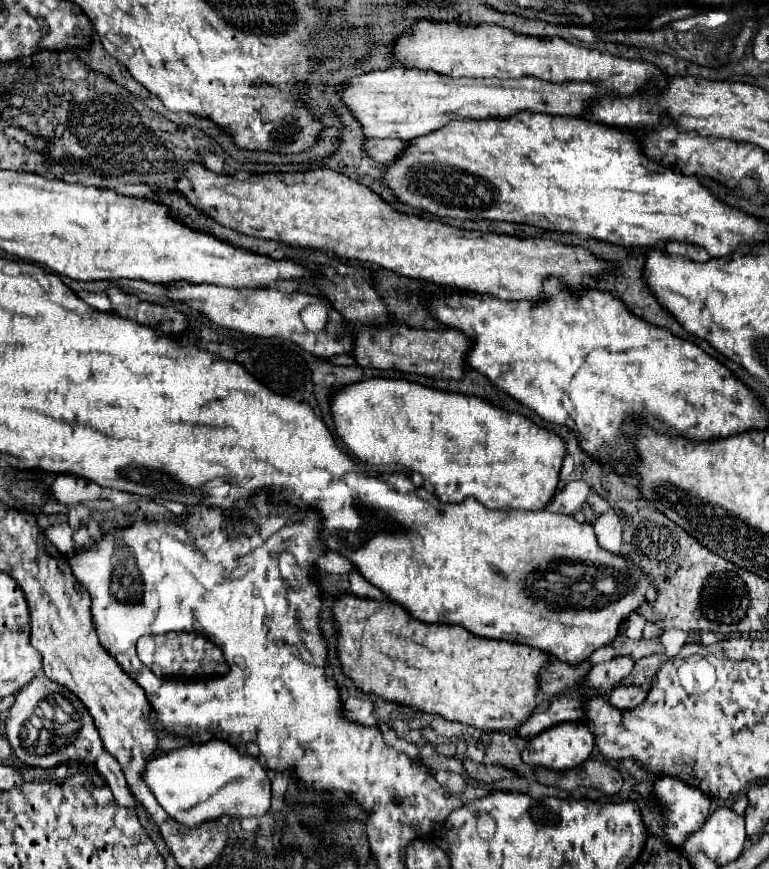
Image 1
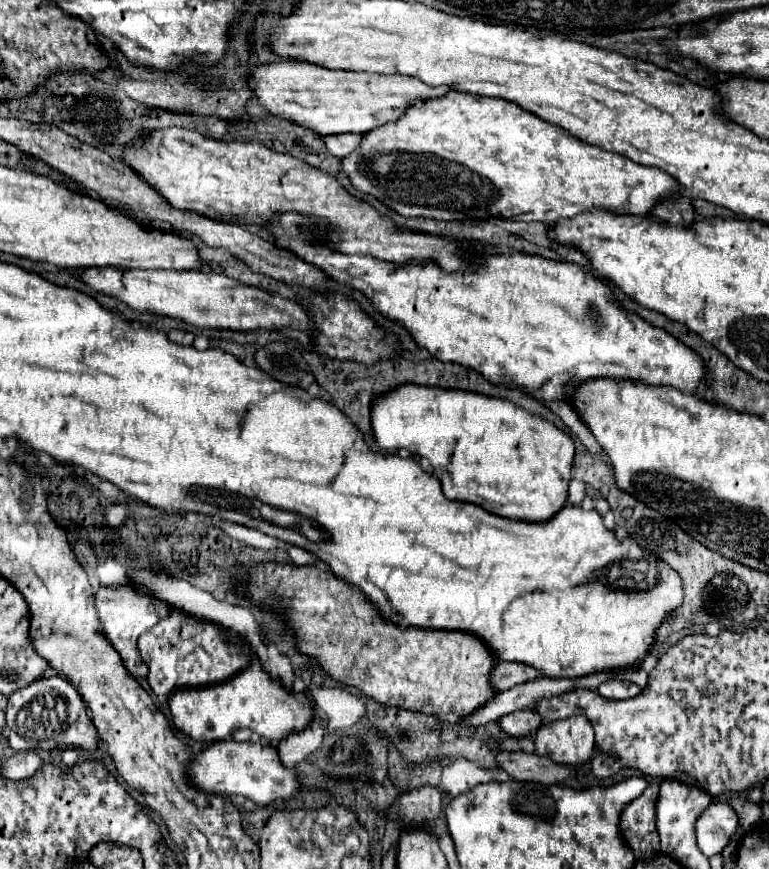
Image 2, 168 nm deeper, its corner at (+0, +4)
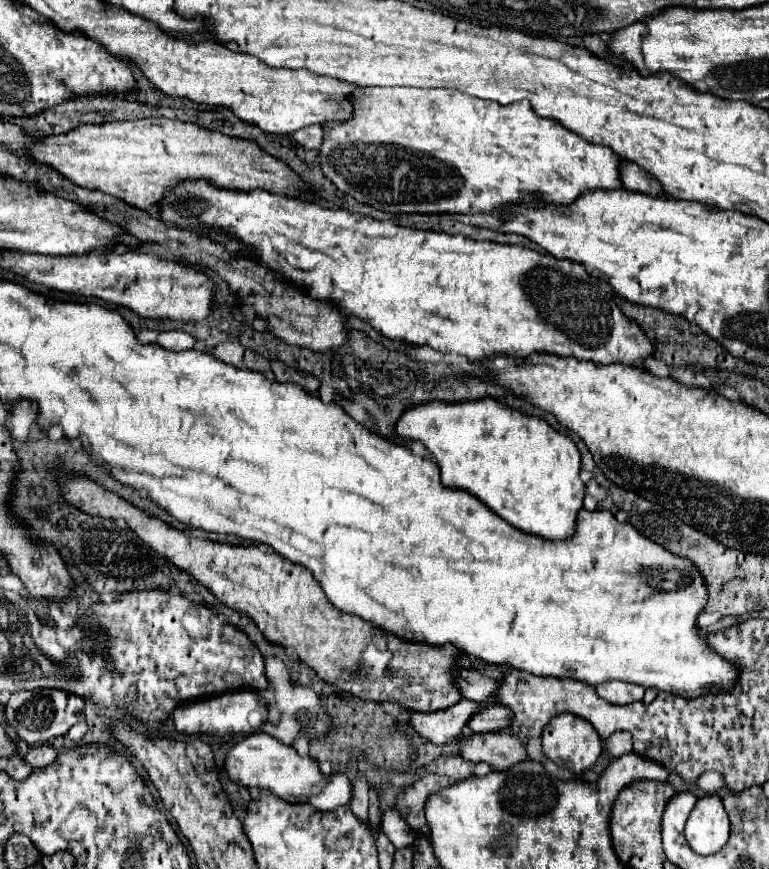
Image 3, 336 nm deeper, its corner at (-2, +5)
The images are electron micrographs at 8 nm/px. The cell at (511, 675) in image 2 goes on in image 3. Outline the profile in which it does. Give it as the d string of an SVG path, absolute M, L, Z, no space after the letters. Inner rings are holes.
M473 666L469 670L457 670L455 682L463 698L473 702L485 702L485 698L491 698L497 692L503 672L505 670L501 666Z

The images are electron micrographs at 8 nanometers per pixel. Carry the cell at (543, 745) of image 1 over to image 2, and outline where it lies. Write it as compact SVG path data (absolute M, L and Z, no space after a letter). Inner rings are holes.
M583 715L551 721L539 727L535 749L539 755L549 755L555 763L577 767L591 759L595 749L595 731Z

